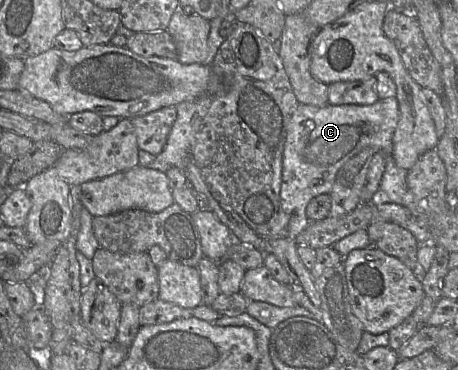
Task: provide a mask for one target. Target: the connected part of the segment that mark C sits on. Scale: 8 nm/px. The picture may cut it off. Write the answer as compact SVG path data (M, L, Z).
M396 97L379 99L372 105L332 105L317 107L307 104L299 104L293 112L285 141L283 151L282 184L280 190L280 207L289 216L287 238L295 241L296 237L309 225L306 216L306 208L309 202L318 195L330 194L335 177L340 168L352 157L365 148L371 148L374 153L381 151L386 156L385 171L380 183L377 201L381 203L392 203L406 207L410 210L412 217L406 226L417 240L419 245L431 243L431 233L428 225L419 220L419 212L413 195L407 187L408 170L397 166L393 157L393 138L400 118L399 103Z

